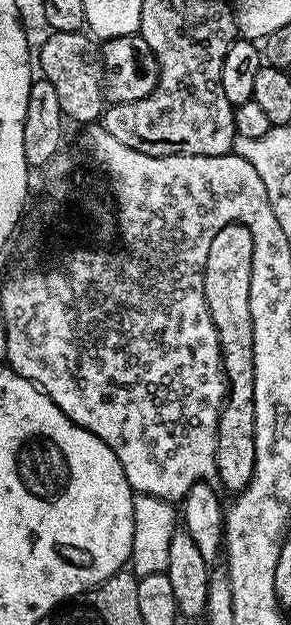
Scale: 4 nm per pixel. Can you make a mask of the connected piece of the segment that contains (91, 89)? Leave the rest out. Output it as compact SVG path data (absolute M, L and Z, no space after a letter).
M83 31L47 33L44 45L38 52L38 72L54 86L58 94L58 106L62 106L69 121L77 120L83 126L92 126L103 117L106 107L104 99L104 70L100 63L100 52L91 35Z

